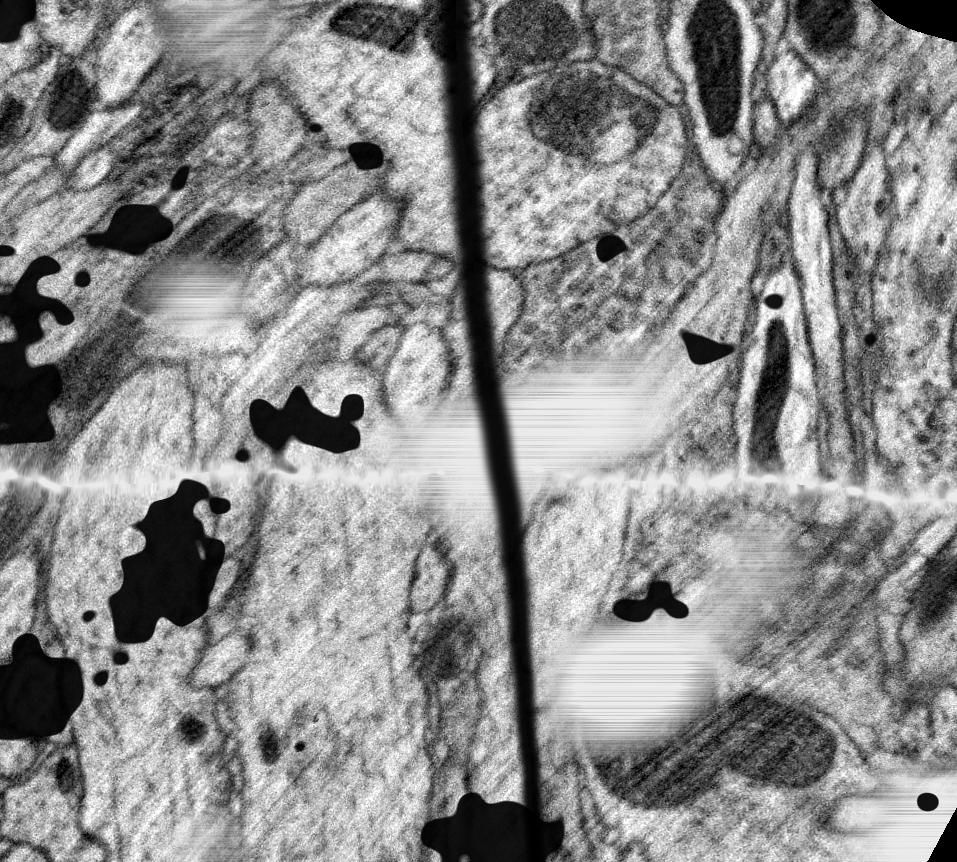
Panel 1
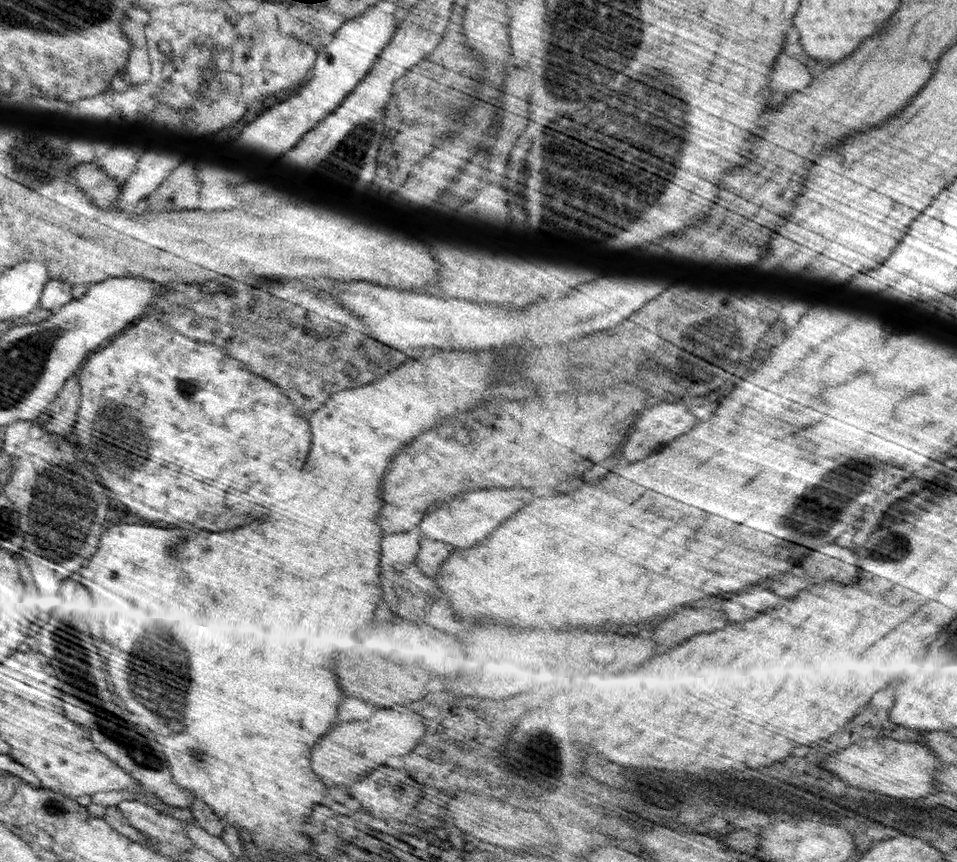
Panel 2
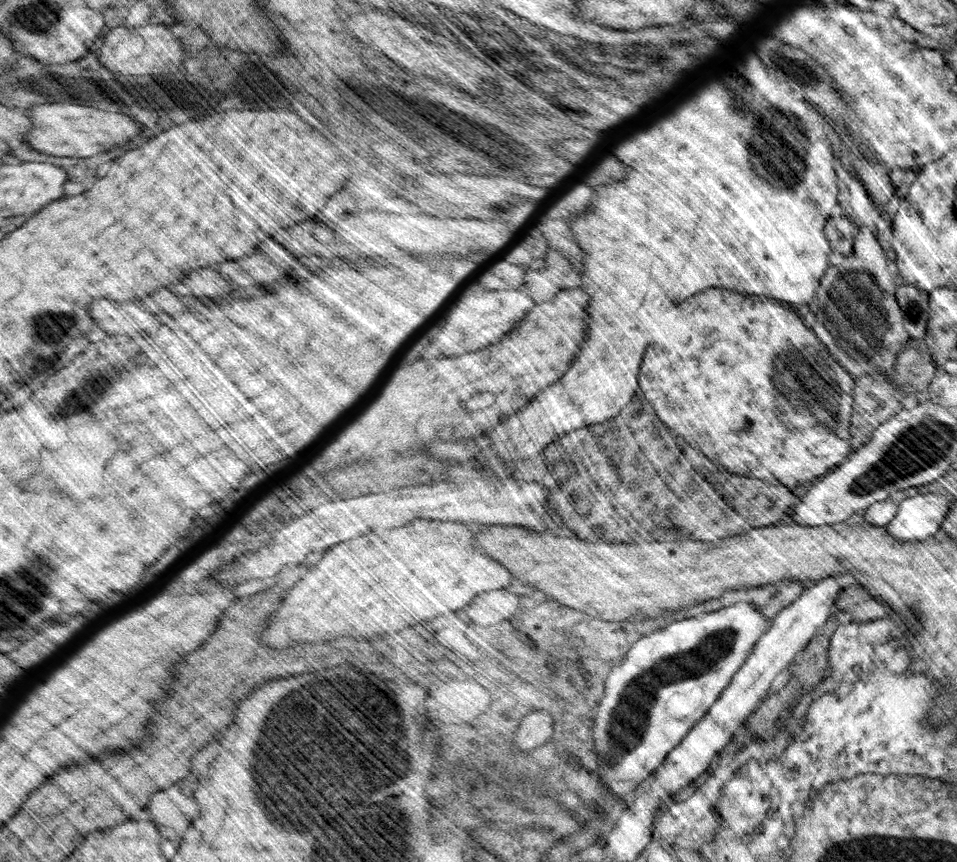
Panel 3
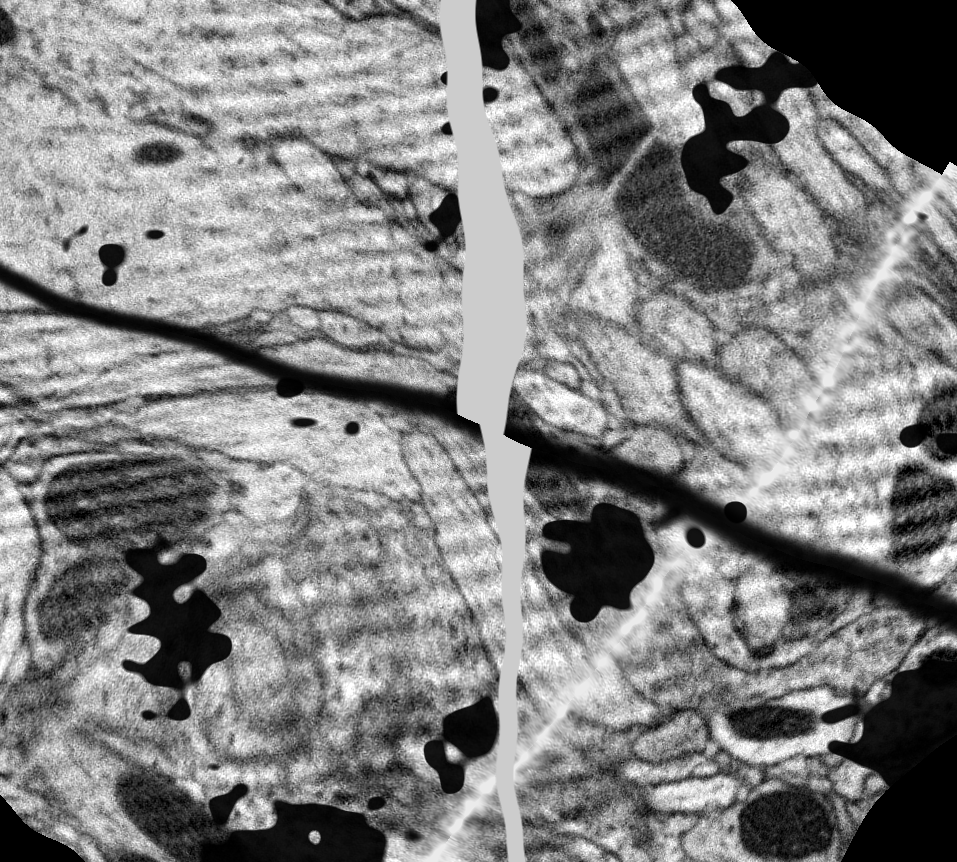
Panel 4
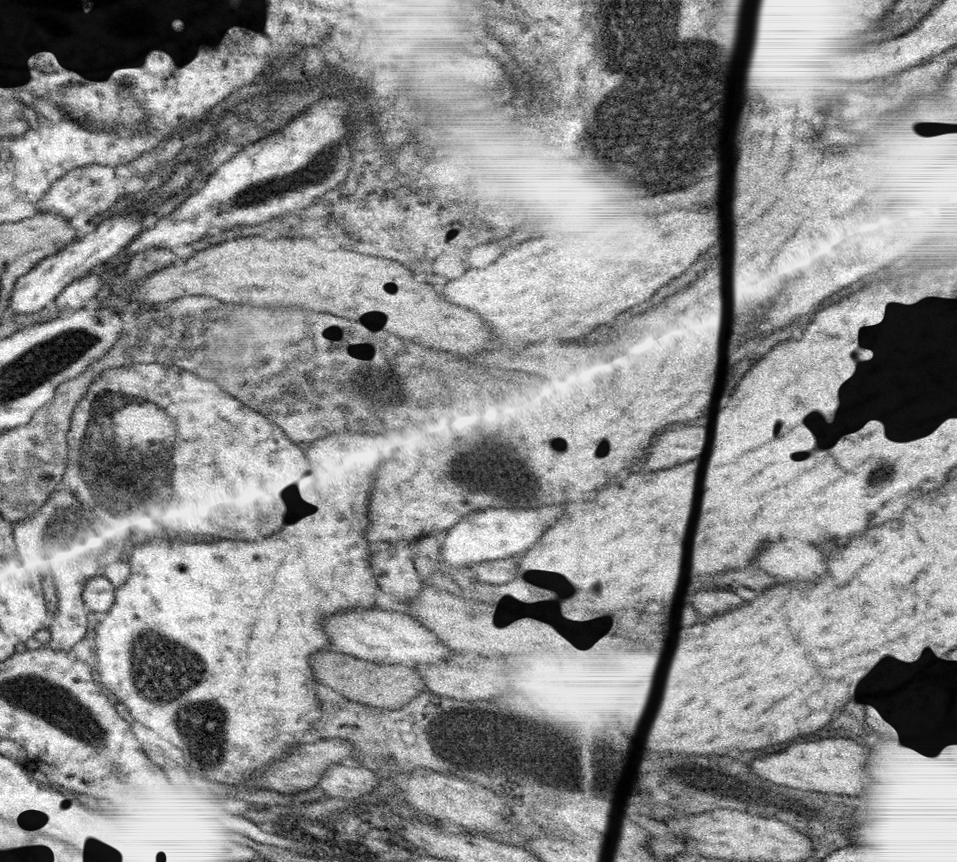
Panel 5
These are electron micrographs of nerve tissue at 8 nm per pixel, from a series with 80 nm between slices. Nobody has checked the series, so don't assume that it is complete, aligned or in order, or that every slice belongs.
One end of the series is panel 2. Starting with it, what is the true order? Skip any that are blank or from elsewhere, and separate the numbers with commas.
2, 3, 1, 5, 4

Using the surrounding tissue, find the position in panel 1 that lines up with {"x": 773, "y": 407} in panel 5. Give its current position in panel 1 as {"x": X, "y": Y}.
{"x": 386, "y": 690}

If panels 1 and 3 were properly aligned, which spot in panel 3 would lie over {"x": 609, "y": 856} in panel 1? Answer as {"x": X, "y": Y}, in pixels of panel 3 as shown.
{"x": 190, "y": 786}

